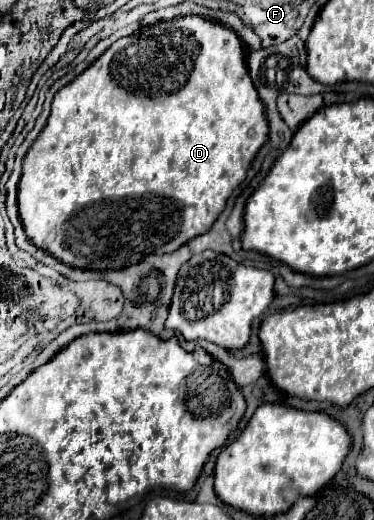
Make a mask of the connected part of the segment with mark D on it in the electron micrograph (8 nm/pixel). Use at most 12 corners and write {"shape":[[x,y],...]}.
{"shape":[[233,29],[115,41],[23,159],[33,245],[123,269],[267,141]]}

